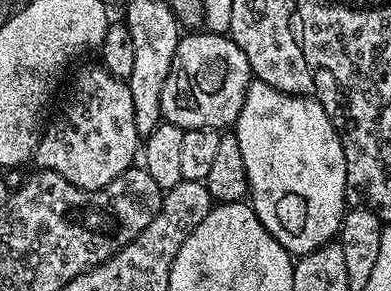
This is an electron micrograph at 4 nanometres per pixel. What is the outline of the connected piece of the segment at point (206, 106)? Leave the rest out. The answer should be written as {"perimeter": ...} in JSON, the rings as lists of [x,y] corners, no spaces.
{"perimeter":[[[200,32],[185,33],[174,52],[174,60],[170,64],[166,84],[162,84],[162,119],[182,127],[185,131],[210,128],[224,132],[235,127],[238,116],[242,112],[242,104],[246,100],[248,85],[254,80],[254,75],[246,60],[246,52],[242,52],[242,48],[238,48],[238,44],[234,44],[234,40],[227,33],[196,33]]]}

